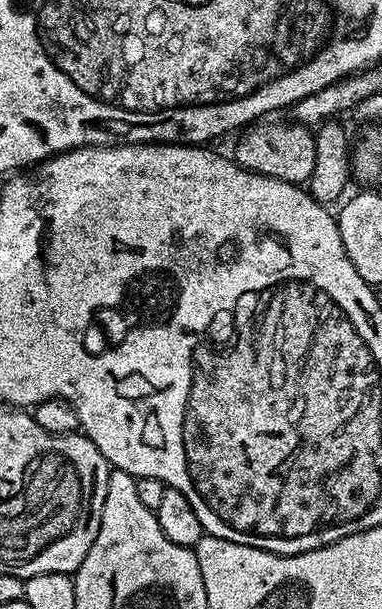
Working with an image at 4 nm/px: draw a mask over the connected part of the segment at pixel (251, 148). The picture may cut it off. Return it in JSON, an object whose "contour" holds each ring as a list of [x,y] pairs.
{"contour":[[[257,121],[244,132],[241,144],[237,147],[235,158],[238,167],[246,167],[249,171],[254,171],[267,177],[275,177],[279,181],[296,183],[298,185],[308,184],[309,178],[313,175],[315,169],[315,141],[314,132],[305,124],[296,121],[289,123],[265,123],[269,121]]]}

